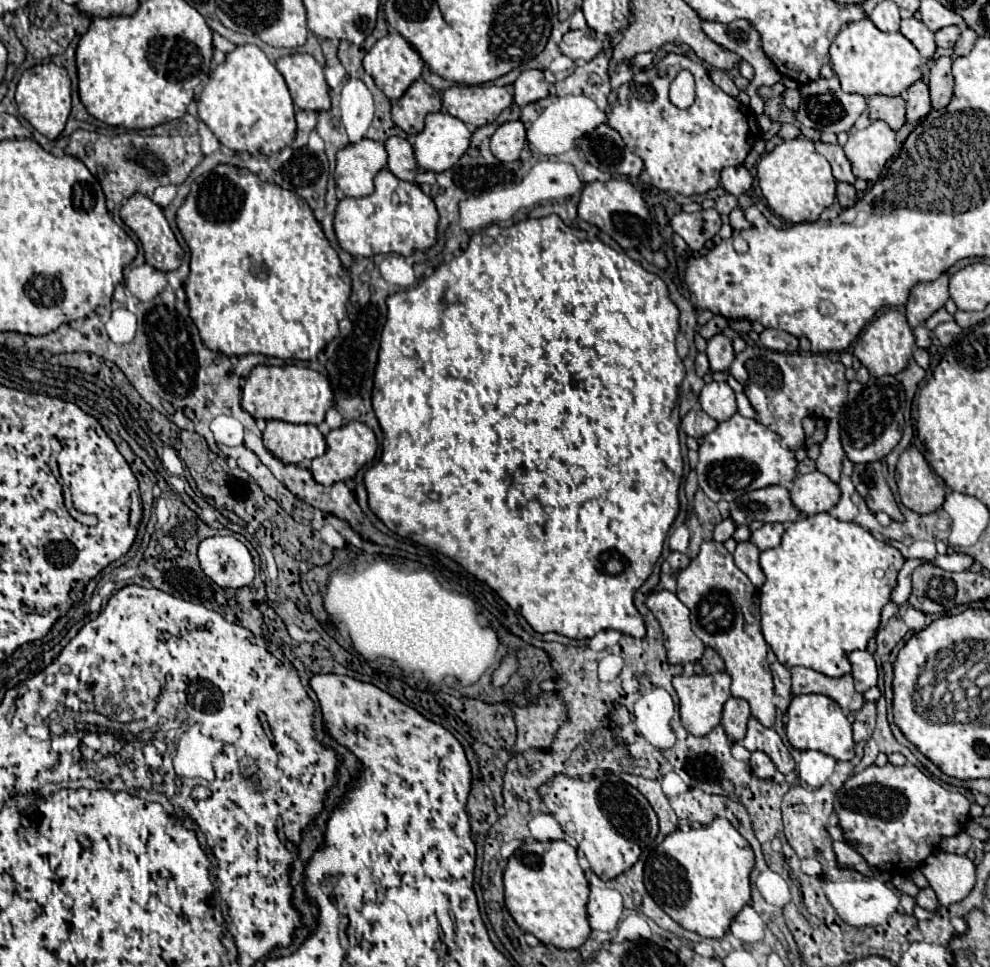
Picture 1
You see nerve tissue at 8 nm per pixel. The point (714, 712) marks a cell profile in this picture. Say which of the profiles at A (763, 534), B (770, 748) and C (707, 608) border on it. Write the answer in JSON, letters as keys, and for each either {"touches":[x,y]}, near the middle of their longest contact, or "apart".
{"A":"apart","B":"apart","C":{"touches":[730,681]}}

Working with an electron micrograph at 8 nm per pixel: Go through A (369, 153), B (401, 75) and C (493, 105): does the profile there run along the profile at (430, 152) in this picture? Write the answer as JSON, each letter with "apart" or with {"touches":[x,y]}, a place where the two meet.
{"A":"apart","B":"apart","C":{"touches":[457,118]}}

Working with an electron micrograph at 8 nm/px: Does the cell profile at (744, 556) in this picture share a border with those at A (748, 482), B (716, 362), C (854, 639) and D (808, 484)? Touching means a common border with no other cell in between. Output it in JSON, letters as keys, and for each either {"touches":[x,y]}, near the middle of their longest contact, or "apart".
{"A":"apart","B":"apart","C":{"touches":[761,570]},"D":"apart"}

